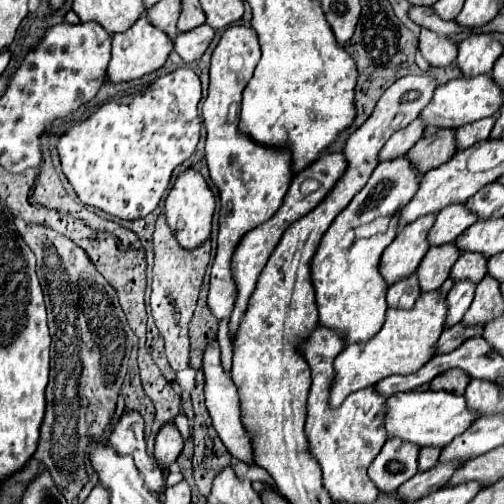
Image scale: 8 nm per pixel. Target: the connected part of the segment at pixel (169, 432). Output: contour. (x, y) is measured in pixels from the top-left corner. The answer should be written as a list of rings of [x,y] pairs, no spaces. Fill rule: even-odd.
[[[174,424],[162,426],[162,430],[156,436],[156,444],[154,444],[154,458],[156,458],[158,466],[162,470],[172,466],[178,460],[182,446],[184,446],[184,442],[182,442],[178,428]]]

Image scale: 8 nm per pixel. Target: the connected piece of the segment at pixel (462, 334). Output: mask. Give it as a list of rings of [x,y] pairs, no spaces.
[[[456,324],[448,330],[442,332],[442,336],[438,338],[436,342],[436,354],[446,354],[446,352],[452,352],[456,350],[464,340],[472,338],[472,336],[480,336],[482,334],[482,328],[474,326],[474,328],[464,328],[462,324]]]

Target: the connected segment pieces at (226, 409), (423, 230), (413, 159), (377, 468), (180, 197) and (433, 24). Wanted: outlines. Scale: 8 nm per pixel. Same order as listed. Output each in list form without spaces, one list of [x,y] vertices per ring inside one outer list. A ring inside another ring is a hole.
[[[218,342],[210,344],[204,352],[204,374],[206,374],[206,406],[208,406],[208,412],[212,416],[212,424],[218,432],[218,436],[222,438],[224,446],[230,450],[230,454],[234,458],[240,458],[244,462],[252,462],[252,446],[250,446],[250,438],[242,426],[242,420],[240,420],[240,406],[238,406],[238,394],[236,394],[236,386],[230,378],[230,374],[226,374],[222,370],[222,364],[220,364],[220,348],[218,348]]]
[[[428,214],[412,224],[406,224],[398,230],[394,242],[384,250],[380,260],[380,274],[388,286],[416,272],[420,260],[430,248],[426,242],[426,234],[432,228],[434,220],[436,216]]]
[[[438,130],[434,136],[420,138],[416,146],[408,152],[408,160],[418,174],[426,174],[432,168],[448,162],[456,152],[454,132],[452,130]]]
[[[398,438],[386,440],[380,454],[368,468],[370,480],[382,494],[392,494],[400,484],[418,472],[418,446],[400,442]]]
[[[192,168],[182,172],[178,176],[178,180],[174,182],[170,194],[166,196],[164,216],[166,216],[166,222],[172,230],[172,234],[176,234],[176,240],[180,242],[180,246],[184,250],[196,250],[200,244],[204,244],[210,238],[214,208],[216,208],[216,200],[214,200],[212,190],[208,188],[206,180]]]
[[[412,6],[408,10],[408,16],[412,22],[416,22],[418,26],[422,28],[428,28],[432,32],[438,32],[438,34],[444,34],[444,36],[452,36],[452,34],[458,34],[462,32],[462,28],[458,28],[456,22],[446,22],[442,18],[438,18],[434,14],[432,8],[422,8],[422,6]]]

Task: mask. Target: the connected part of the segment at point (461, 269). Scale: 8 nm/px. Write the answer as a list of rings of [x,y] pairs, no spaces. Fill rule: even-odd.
[[[460,254],[460,258],[456,260],[456,264],[452,266],[450,278],[452,282],[472,282],[478,284],[482,278],[486,276],[486,258],[480,254]]]

